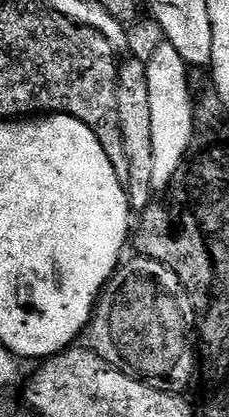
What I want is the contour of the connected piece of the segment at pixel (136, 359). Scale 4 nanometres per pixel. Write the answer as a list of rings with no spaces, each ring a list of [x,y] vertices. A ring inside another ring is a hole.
[[[133,256],[129,263],[118,265],[117,273],[105,283],[104,290],[101,291],[101,297],[97,299],[97,305],[93,308],[93,317],[87,327],[87,338],[90,338],[91,348],[99,356],[103,356],[103,360],[107,360],[107,364],[111,364],[115,368],[119,368],[119,372],[123,372],[127,376],[131,376],[135,380],[139,380],[143,384],[147,384],[156,390],[162,390],[168,394],[180,395],[181,390],[185,390],[195,378],[195,367],[197,364],[197,355],[195,353],[195,331],[197,329],[197,317],[191,308],[191,296],[187,296],[187,292],[183,288],[183,284],[179,280],[179,276],[175,276],[175,272],[171,268],[167,268],[163,264],[159,264],[150,258],[142,258]]]

